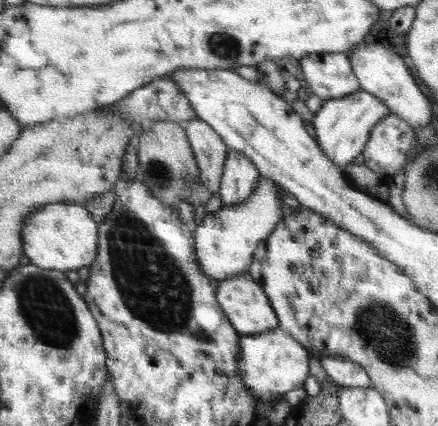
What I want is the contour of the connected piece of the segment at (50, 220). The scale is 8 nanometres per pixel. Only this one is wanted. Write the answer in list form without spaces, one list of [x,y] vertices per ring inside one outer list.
[[[74,202],[48,204],[29,216],[24,230],[24,255],[41,269],[64,272],[94,263],[98,257],[99,225],[82,204]]]

